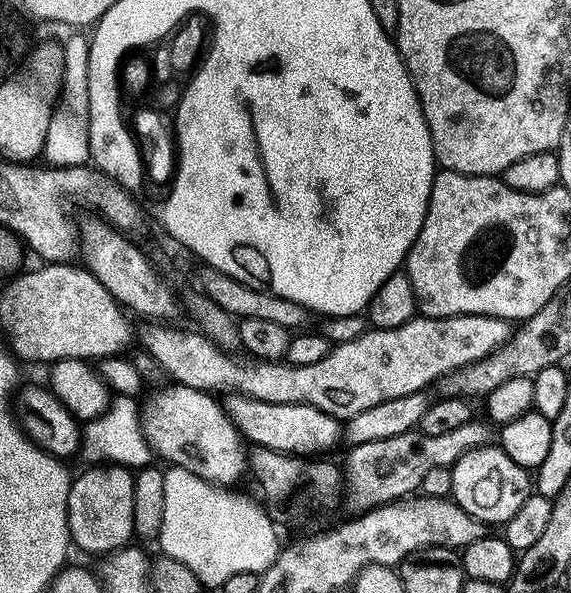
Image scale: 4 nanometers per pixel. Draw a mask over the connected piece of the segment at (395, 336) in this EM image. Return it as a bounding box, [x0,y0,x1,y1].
[141,315,513,423]

